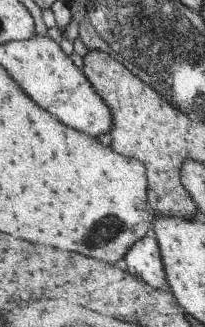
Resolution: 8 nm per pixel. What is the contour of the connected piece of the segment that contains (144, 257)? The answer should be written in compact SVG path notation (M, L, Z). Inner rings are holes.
M143 236L125 252L126 271L155 289L168 289L156 239Z

